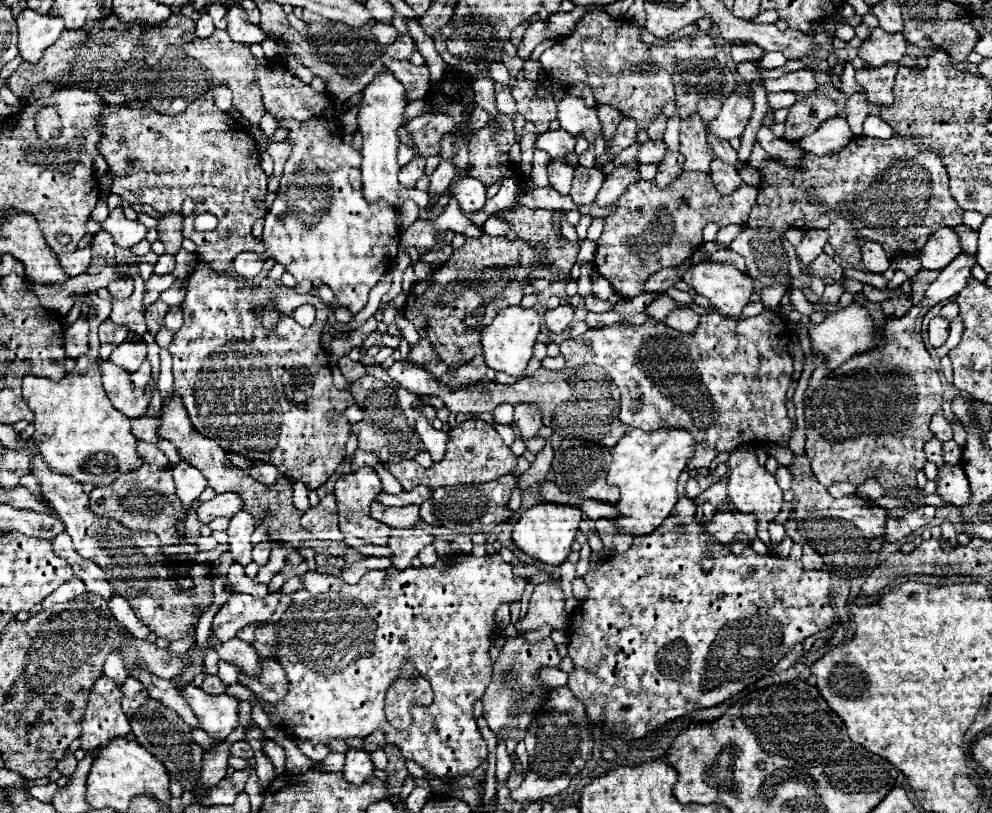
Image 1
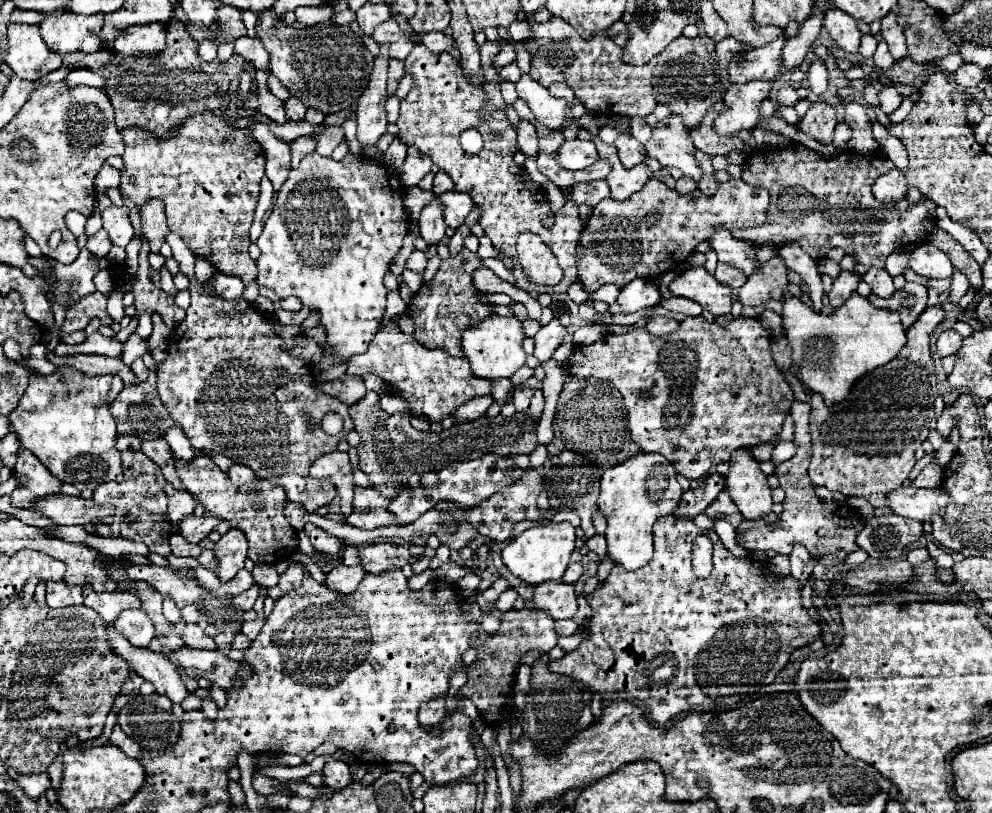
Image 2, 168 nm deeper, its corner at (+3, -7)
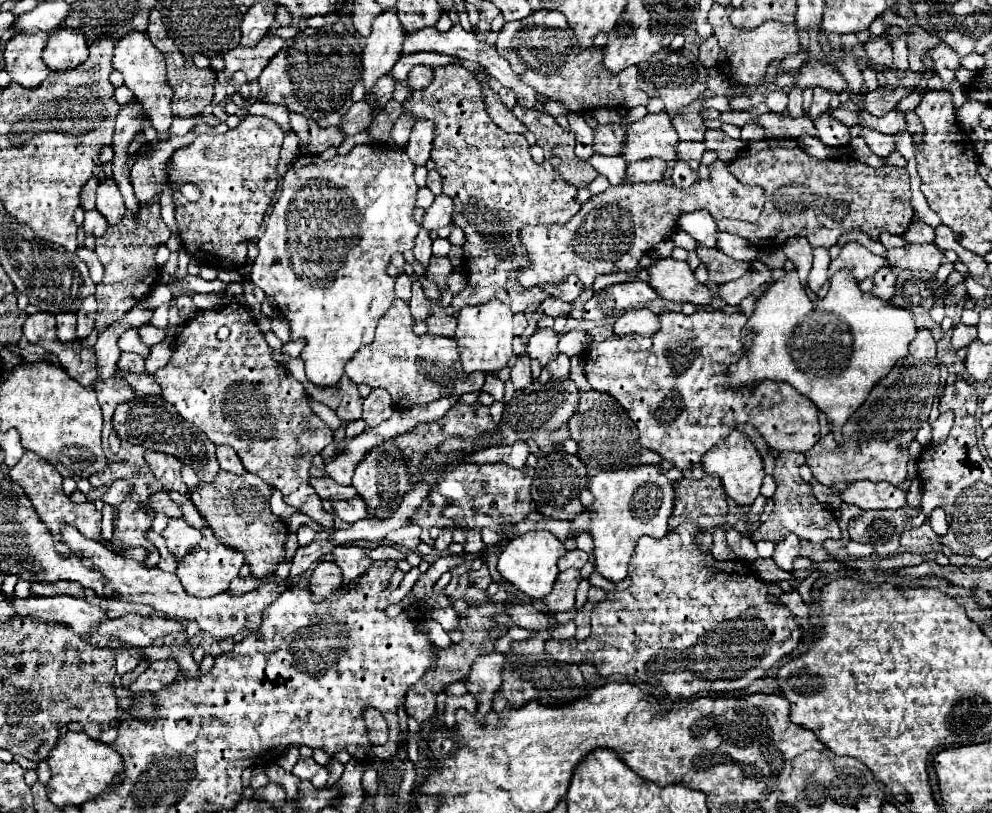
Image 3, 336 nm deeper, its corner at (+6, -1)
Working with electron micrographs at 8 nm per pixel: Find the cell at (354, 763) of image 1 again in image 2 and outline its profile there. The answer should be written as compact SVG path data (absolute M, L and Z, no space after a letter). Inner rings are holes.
M329 757L325 761L325 767L321 773L323 773L323 785L327 785L331 789L345 789L353 781L349 765L343 761L337 761L333 757Z

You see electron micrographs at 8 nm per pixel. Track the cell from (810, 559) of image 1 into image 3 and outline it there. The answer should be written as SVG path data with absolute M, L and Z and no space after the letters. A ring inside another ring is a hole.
M788 535L782 543L776 545L776 551L774 551L774 563L784 569L784 571L792 571L792 565L794 565L794 559L800 555L800 539L796 535Z

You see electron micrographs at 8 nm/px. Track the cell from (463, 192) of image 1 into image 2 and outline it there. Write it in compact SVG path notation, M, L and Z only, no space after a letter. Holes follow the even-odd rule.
M457 191L443 193L441 205L443 205L443 219L453 229L457 229L465 221L465 217L469 215L469 211L475 207L475 203L471 201L469 195L457 193Z

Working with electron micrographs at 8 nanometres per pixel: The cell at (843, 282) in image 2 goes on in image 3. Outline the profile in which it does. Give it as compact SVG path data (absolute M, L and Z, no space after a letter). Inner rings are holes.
M852 241L846 247L842 247L842 253L836 259L832 259L828 277L832 277L836 271L848 271L856 281L862 281L873 276L880 267L888 267L886 259Z

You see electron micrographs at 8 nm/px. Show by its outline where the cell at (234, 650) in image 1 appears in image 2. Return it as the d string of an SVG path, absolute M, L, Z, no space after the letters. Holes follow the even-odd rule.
M187 625L181 639L185 641L185 647L191 649L217 649L213 639L207 637L199 625Z

